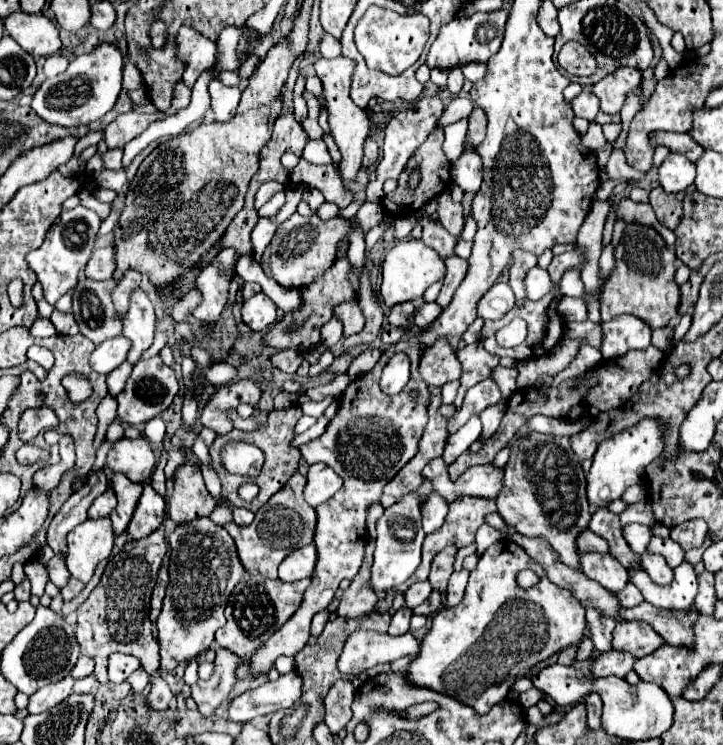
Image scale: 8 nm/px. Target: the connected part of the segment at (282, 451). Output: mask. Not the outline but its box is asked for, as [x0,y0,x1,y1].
[210,406,302,506]

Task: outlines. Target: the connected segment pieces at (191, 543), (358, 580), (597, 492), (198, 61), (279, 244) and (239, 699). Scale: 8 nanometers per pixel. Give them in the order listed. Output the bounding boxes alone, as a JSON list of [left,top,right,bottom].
[[158,518,246,670],[338,540,378,618],[586,420,664,508],[176,26,218,84],[262,214,350,288],[228,672,302,722]]

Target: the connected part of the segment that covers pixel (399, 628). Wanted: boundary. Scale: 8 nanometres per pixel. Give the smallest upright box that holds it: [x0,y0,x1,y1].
[388,608,412,636]

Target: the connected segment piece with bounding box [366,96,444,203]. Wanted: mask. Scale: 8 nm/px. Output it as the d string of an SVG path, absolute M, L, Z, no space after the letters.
M424 96L420 100L416 100L414 104L410 104L406 110L398 112L386 126L386 136L384 136L384 148L382 148L382 160L380 164L376 166L376 180L369 182L366 189L366 200L368 202L379 203L385 194L383 191L384 180L388 178L394 178L398 180L400 172L406 168L408 164L408 158L414 154L414 150L430 136L430 132L434 128L438 128L438 118L442 116L444 112L444 106L438 98L432 98L432 96Z

